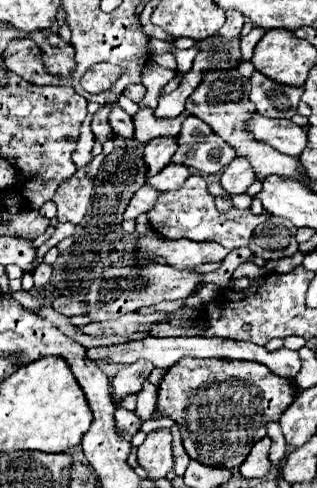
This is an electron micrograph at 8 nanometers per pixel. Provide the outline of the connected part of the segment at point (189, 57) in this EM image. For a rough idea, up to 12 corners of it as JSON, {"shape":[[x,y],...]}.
{"shape":[[198,45],[174,51],[182,73],[190,71],[194,57],[198,55]]}

